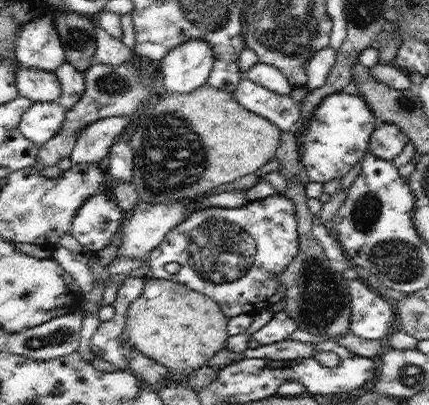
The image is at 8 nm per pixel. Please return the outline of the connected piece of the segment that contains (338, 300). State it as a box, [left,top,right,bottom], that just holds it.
[279,179,351,337]

